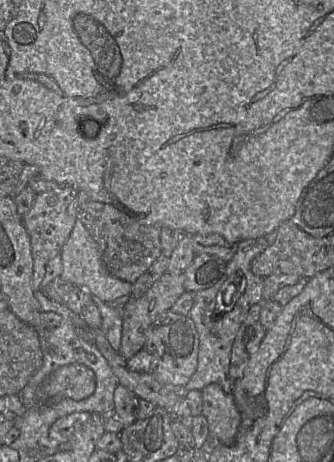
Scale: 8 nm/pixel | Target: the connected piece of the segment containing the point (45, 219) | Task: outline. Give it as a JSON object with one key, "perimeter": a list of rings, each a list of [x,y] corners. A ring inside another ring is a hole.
{"perimeter":[[[60,186],[56,189],[38,193],[32,208],[22,216],[22,222],[31,242],[33,258],[32,289],[40,290],[47,263],[60,255],[61,248],[68,239],[75,221],[77,208],[77,192],[71,186]]]}

